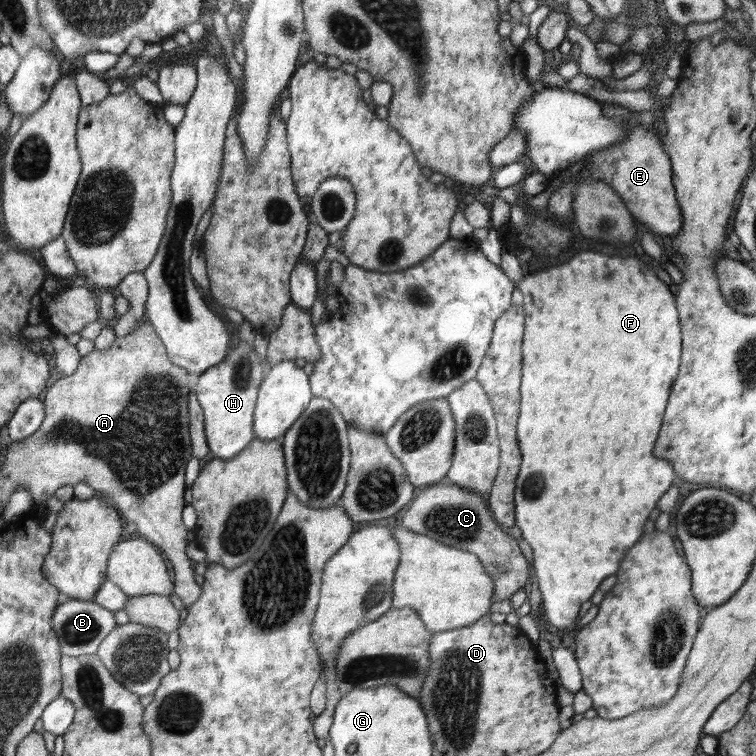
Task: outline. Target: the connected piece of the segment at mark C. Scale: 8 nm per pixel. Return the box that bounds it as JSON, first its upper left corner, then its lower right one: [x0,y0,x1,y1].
[399,481,529,602]

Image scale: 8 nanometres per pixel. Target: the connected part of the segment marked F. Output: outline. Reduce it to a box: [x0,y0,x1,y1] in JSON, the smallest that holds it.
[515,252,681,628]

